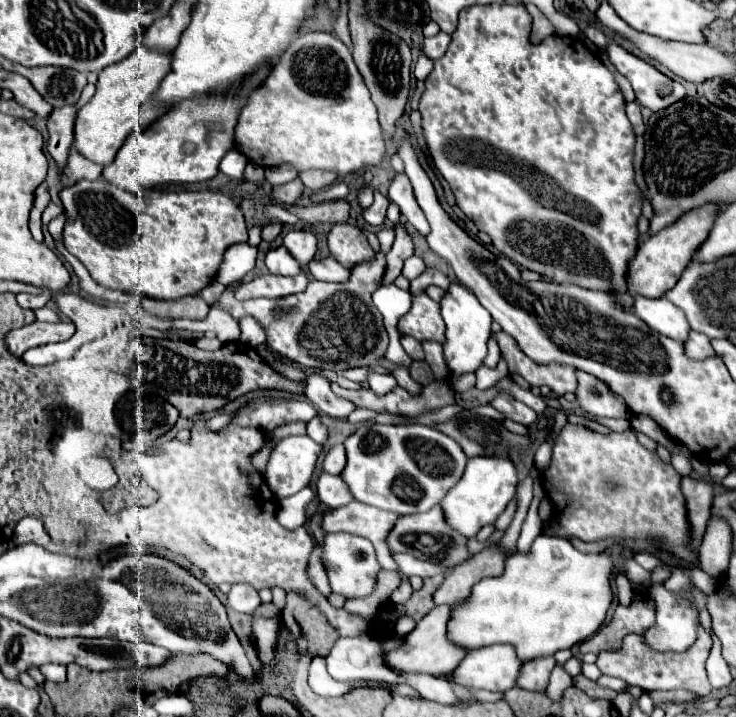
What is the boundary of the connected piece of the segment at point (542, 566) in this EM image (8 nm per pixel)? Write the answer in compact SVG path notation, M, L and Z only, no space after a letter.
M539 534L531 546L531 552L529 554L513 554L505 560L505 572L499 576L499 578L485 578L481 580L479 584L473 586L469 598L461 600L453 610L451 610L451 618L449 618L449 624L447 624L447 636L449 640L453 640L455 644L459 646L465 646L467 650L473 650L473 648L481 648L481 646L491 646L491 644L513 644L515 652L517 652L517 658L521 662L529 662L529 660L535 660L535 658L543 658L543 656L553 656L557 650L563 650L563 648L571 648L573 644L577 642L583 642L587 640L599 626L601 622L605 620L605 614L607 614L607 608L611 604L611 598L613 598L613 592L611 592L611 586L609 586L609 580L611 580L611 574L613 574L613 562L609 556L605 554L583 554L579 550L575 550L571 546L569 540L565 538L559 538L559 536L549 536L549 534Z

